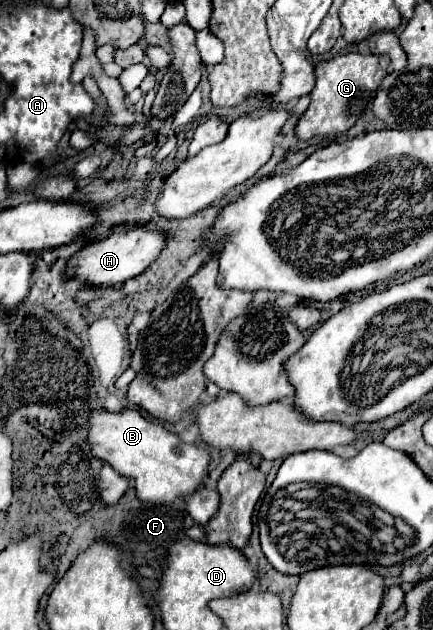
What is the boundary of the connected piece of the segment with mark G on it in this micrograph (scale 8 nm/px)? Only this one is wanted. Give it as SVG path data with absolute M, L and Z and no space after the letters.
M347 53L329 61L321 61L315 67L315 89L311 91L309 109L301 115L295 127L297 141L309 141L319 135L337 135L351 129L355 121L371 109L375 91L387 75L387 67L387 57L361 53Z

